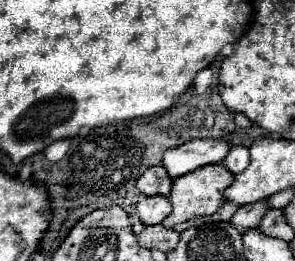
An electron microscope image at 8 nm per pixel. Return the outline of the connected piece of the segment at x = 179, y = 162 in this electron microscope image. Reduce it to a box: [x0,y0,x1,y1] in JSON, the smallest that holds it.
[163,139,231,179]

